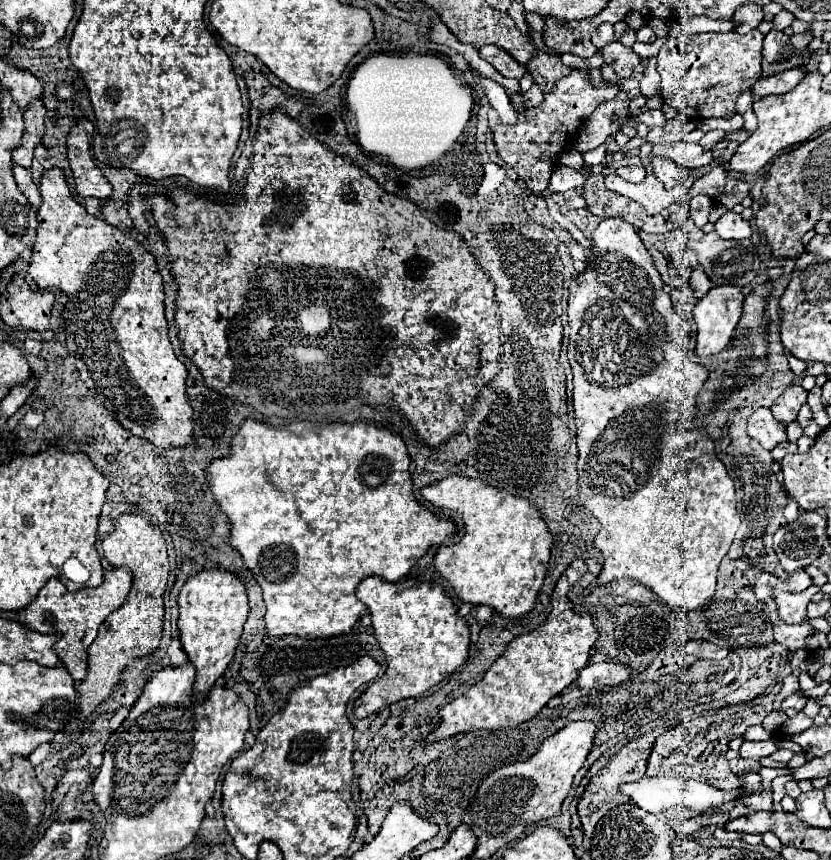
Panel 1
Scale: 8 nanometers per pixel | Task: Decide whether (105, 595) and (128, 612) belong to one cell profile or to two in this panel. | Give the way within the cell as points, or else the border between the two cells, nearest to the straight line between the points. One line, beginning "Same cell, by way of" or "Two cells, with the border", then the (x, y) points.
Two cells, with the border (85, 679), (88, 667), (87, 651), (97, 638), (101, 623), (125, 602), (133, 582), (132, 571), (129, 567), (111, 567)

